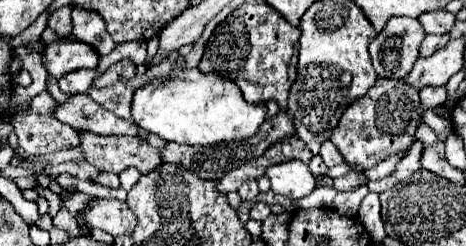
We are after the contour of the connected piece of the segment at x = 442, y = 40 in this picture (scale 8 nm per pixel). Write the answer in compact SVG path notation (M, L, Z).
M427 34L421 42L421 48L419 48L419 54L421 56L431 56L435 50L443 48L449 40L449 34Z

